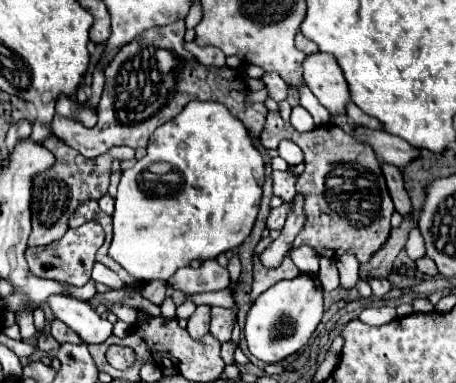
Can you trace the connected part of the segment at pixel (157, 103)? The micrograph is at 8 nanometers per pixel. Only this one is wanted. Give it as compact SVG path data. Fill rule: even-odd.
M177 20L173 24L167 24L167 26L159 26L159 28L149 28L147 32L143 32L141 36L137 36L135 40L131 40L129 44L125 44L119 54L113 58L113 62L107 66L105 70L105 90L103 90L103 98L101 98L101 104L99 104L99 122L95 128L91 130L81 130L83 126L79 126L79 130L71 130L71 118L65 118L65 116L57 116L51 120L49 124L49 130L59 138L63 140L65 144L73 146L77 152L81 152L85 158L97 158L101 154L105 154L109 148L113 146L131 146L131 148L147 148L147 142L149 142L149 136L165 122L173 120L183 108L187 102L191 100L215 100L215 102L221 102L223 106L229 108L229 112L239 118L247 130L253 134L253 136L259 136L263 124L265 124L265 116L267 116L267 110L263 104L251 104L247 106L245 104L245 98L249 94L249 88L247 88L247 82L245 82L245 76L233 68L205 68L201 62L195 60L195 56L191 52L187 52L183 48L183 36L185 36L185 20ZM151 46L153 48L161 48L161 50L169 50L173 54L173 64L171 64L171 80L165 80L165 74L161 72L161 68L157 66L155 58L151 58Z

